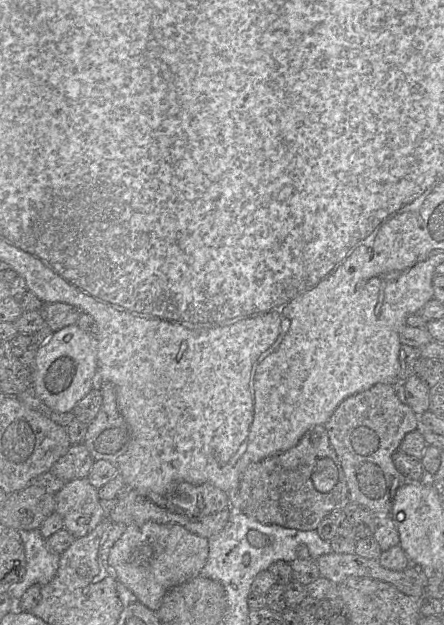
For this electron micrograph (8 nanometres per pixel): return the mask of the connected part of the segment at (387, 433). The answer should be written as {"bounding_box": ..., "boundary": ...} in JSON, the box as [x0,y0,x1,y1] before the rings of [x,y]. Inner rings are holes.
{"bounding_box":[324,383,419,516],"boundary":[[[377,383],[340,403],[324,427],[341,463],[349,490],[349,502],[363,505],[375,515],[390,516],[396,491],[406,482],[394,465],[393,455],[399,450],[404,437],[419,428],[419,415],[399,400],[393,385]]]}

